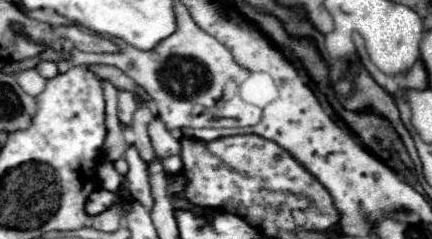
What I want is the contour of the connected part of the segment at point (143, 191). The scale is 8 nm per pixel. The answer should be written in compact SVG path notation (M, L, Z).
M130 145L126 149L124 155L126 163L128 163L128 173L126 173L126 183L128 189L132 193L132 197L136 201L140 201L148 211L152 209L152 197L150 197L150 185L148 185L148 167L146 163L140 159L138 151L134 149L134 145Z

